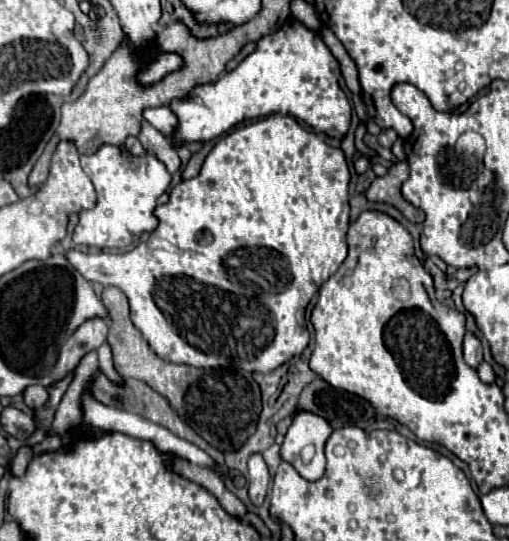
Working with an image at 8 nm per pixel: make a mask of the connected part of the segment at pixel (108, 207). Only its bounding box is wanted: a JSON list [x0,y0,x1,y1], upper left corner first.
[74,144,172,250]

